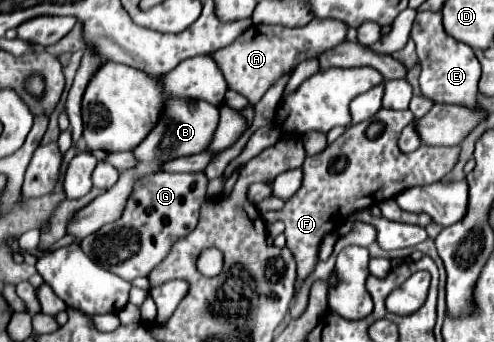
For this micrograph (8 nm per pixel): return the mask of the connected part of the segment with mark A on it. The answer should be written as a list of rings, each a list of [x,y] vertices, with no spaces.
[[[316,17],[308,25],[298,29],[288,29],[282,25],[250,25],[234,43],[218,49],[212,57],[218,61],[218,67],[222,69],[228,87],[244,95],[252,105],[256,105],[278,77],[294,69],[304,59],[318,57],[326,49],[332,49],[344,39],[346,23],[330,17]]]

